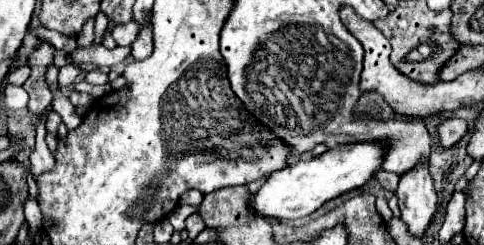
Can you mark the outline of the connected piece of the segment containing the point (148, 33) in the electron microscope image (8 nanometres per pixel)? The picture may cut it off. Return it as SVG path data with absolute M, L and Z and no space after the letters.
M143 27L139 37L135 39L135 43L131 45L131 55L133 59L147 59L153 51L153 29L151 27Z

